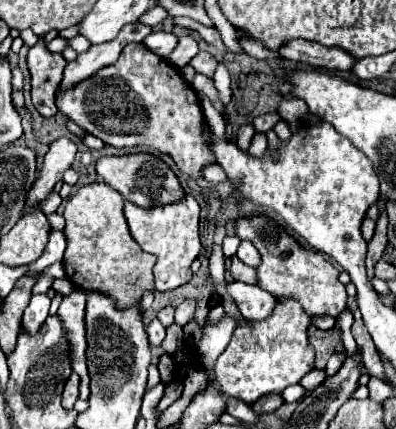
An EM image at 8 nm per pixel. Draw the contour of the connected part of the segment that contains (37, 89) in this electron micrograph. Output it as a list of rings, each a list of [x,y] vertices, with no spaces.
[[[38,39],[28,51],[28,71],[32,75],[32,103],[40,115],[52,117],[58,113],[56,91],[62,79],[66,61],[60,53],[50,53],[46,41]]]

